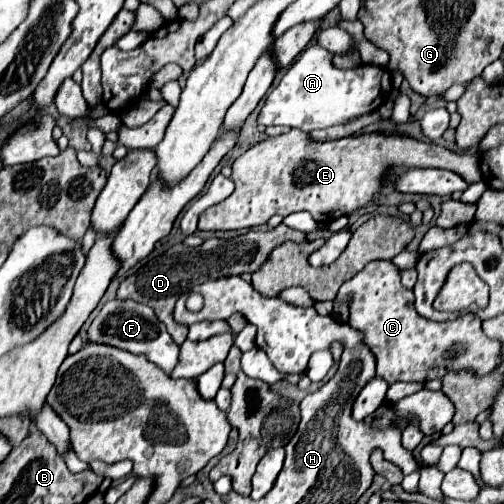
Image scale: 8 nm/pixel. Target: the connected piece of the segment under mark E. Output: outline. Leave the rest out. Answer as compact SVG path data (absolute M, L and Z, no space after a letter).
M289 130L287 134L265 138L233 162L233 194L221 204L207 208L199 216L199 230L241 230L265 226L271 216L289 216L307 210L317 222L329 224L339 216L365 206L381 186L381 176L391 166L421 168L435 166L457 172L465 182L483 182L479 172L479 158L475 154L457 154L433 142L419 142L415 138L381 136L377 132L347 136L331 142L313 142L303 130Z

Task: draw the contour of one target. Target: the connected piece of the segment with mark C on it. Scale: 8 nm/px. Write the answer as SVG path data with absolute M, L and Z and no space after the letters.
M375 260L367 264L359 274L355 274L351 280L347 280L341 286L339 296L345 296L345 294L353 294L349 326L363 334L363 344L373 352L377 362L375 376L383 378L389 386L395 382L425 382L425 380L443 378L449 372L461 372L461 370L469 370L473 376L487 376L503 360L501 342L485 336L477 314L465 312L457 320L447 320L447 322L431 322L427 318L421 318L413 308L413 292L401 286L397 266L389 260Z

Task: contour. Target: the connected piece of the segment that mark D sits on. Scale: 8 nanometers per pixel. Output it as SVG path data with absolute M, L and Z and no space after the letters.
M277 226L273 230L249 230L243 236L231 238L231 240L219 240L219 238L209 238L205 240L203 246L199 248L189 248L185 244L173 244L167 252L163 252L157 258L151 258L151 262L143 264L137 272L127 276L119 288L117 288L117 298L121 300L135 300L141 304L147 304L155 310L159 320L167 326L167 332L175 340L175 344L183 344L187 338L187 326L179 324L173 320L173 308L179 296L187 294L195 284L201 284L205 280L217 280L225 276L235 276L235 274L251 274L255 272L267 254L287 242L305 242L305 234L299 230L291 230L289 226Z

